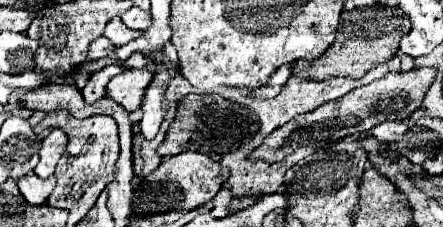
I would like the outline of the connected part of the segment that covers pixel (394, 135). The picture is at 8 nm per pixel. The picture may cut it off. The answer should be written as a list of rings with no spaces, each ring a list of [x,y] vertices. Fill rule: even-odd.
[[[384,121],[372,129],[372,137],[384,139],[384,141],[398,141],[408,131],[408,125],[402,125],[404,121]]]

